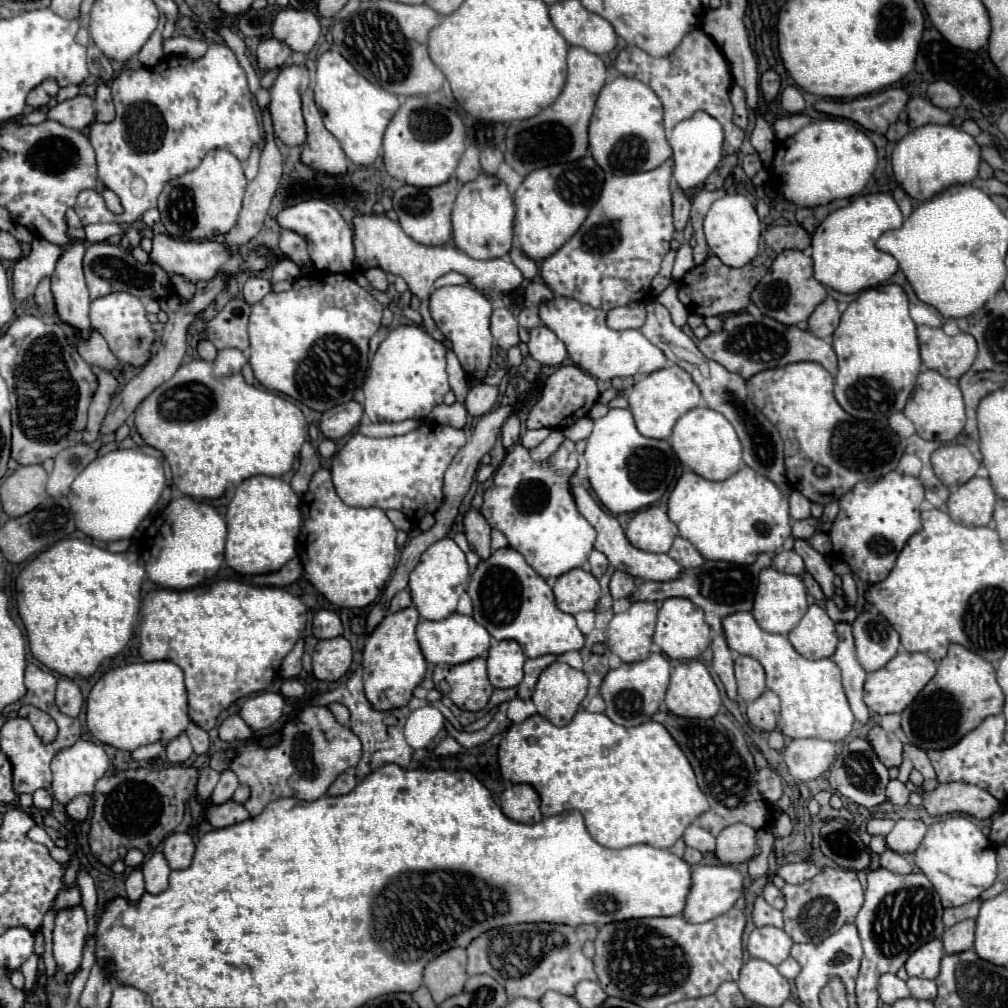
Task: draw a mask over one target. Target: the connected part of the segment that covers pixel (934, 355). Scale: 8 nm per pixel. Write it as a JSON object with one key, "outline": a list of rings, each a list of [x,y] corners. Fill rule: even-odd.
{"outline":[[[919,326],[917,336],[923,364],[945,378],[959,380],[977,356],[978,345],[971,334],[959,332],[957,336],[947,336],[941,328]]]}

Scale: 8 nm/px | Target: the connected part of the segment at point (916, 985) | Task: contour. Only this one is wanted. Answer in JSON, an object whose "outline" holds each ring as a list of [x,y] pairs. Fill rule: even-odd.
{"outline":[[[909,978],[907,986],[909,986],[913,998],[933,1000],[937,996],[937,986],[935,986],[933,980],[927,980],[927,978]]]}

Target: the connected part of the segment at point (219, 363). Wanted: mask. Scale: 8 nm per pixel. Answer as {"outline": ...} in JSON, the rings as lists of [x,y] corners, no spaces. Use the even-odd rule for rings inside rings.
{"outline":[[[223,348],[217,352],[217,358],[213,360],[213,374],[215,376],[231,376],[235,372],[241,372],[241,368],[247,364],[247,358],[237,348]]]}

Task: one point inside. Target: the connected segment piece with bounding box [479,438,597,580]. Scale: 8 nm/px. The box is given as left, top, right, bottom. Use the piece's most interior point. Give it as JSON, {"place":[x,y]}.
{"place":[530,502]}

